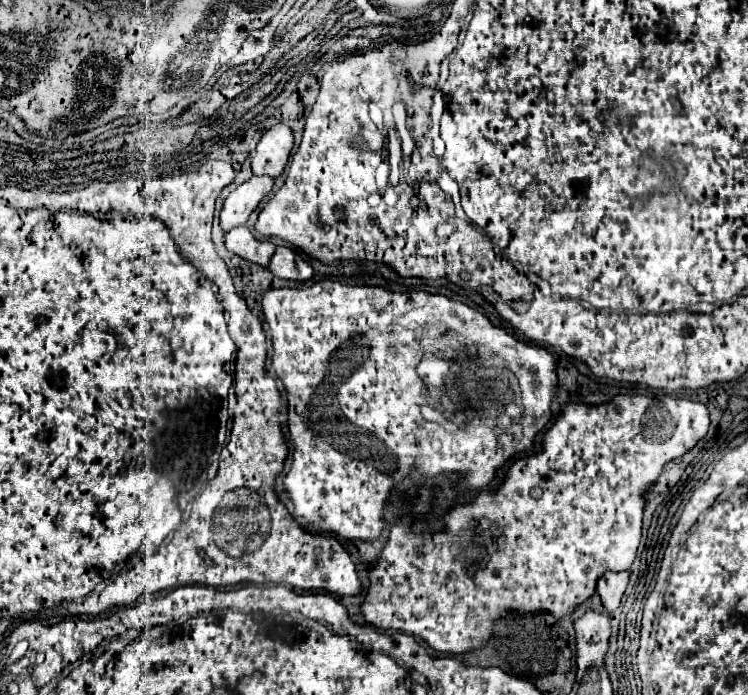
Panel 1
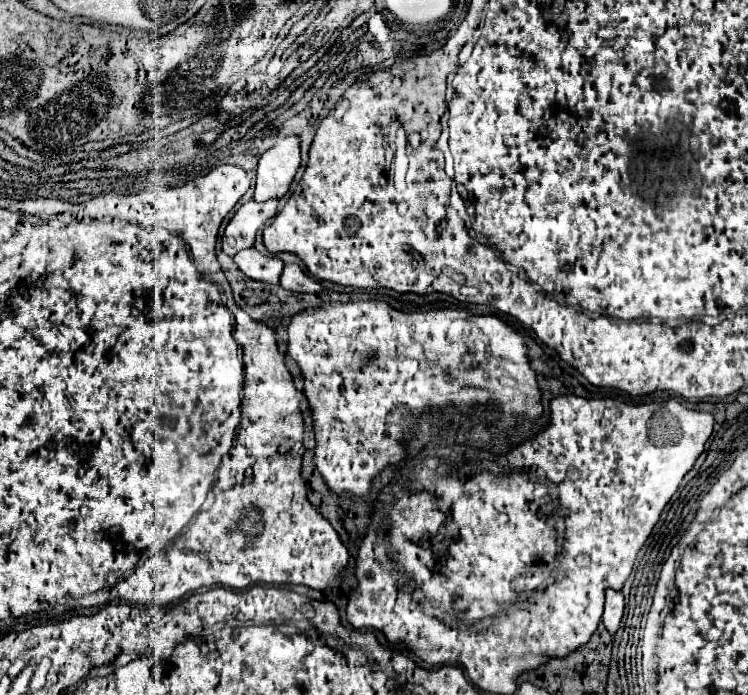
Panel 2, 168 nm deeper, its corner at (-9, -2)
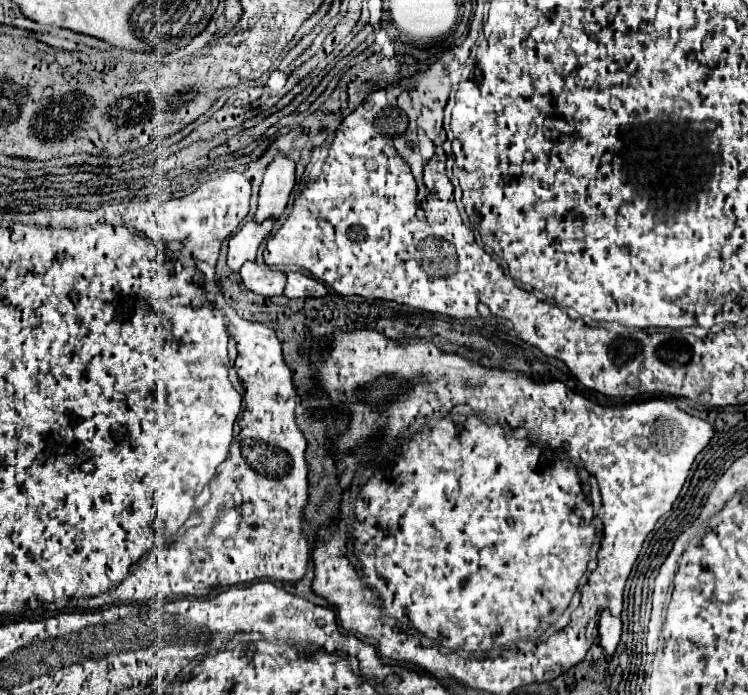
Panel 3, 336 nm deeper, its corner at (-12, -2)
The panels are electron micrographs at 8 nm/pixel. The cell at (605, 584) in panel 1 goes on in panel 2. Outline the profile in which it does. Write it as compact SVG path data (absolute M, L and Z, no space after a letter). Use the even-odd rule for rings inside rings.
M607 591L605 597L605 611L603 611L603 625L605 629L615 635L623 617L623 609L625 609L625 601L623 601L623 593L617 591Z

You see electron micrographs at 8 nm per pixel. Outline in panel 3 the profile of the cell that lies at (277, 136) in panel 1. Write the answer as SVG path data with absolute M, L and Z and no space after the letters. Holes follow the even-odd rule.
M276 155L272 159L272 163L266 167L260 185L256 221L264 221L268 217L276 217L276 219L280 217L296 185L294 173L296 173L296 163L288 155Z

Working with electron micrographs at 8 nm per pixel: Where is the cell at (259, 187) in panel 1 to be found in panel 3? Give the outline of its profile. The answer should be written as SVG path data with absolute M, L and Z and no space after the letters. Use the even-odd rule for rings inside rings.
M266 219L266 221L262 221L262 223L258 223L258 221L246 221L246 223L230 237L230 241L228 241L228 267L234 269L234 271L238 271L244 261L254 261L260 243L268 237L268 233L272 231L272 227L274 227L274 219Z

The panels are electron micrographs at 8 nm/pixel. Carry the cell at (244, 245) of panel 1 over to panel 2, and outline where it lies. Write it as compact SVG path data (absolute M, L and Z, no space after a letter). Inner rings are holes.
M255 247L243 249L235 257L235 265L253 281L265 281L265 283L279 283L283 261L277 257L267 257L259 253Z

